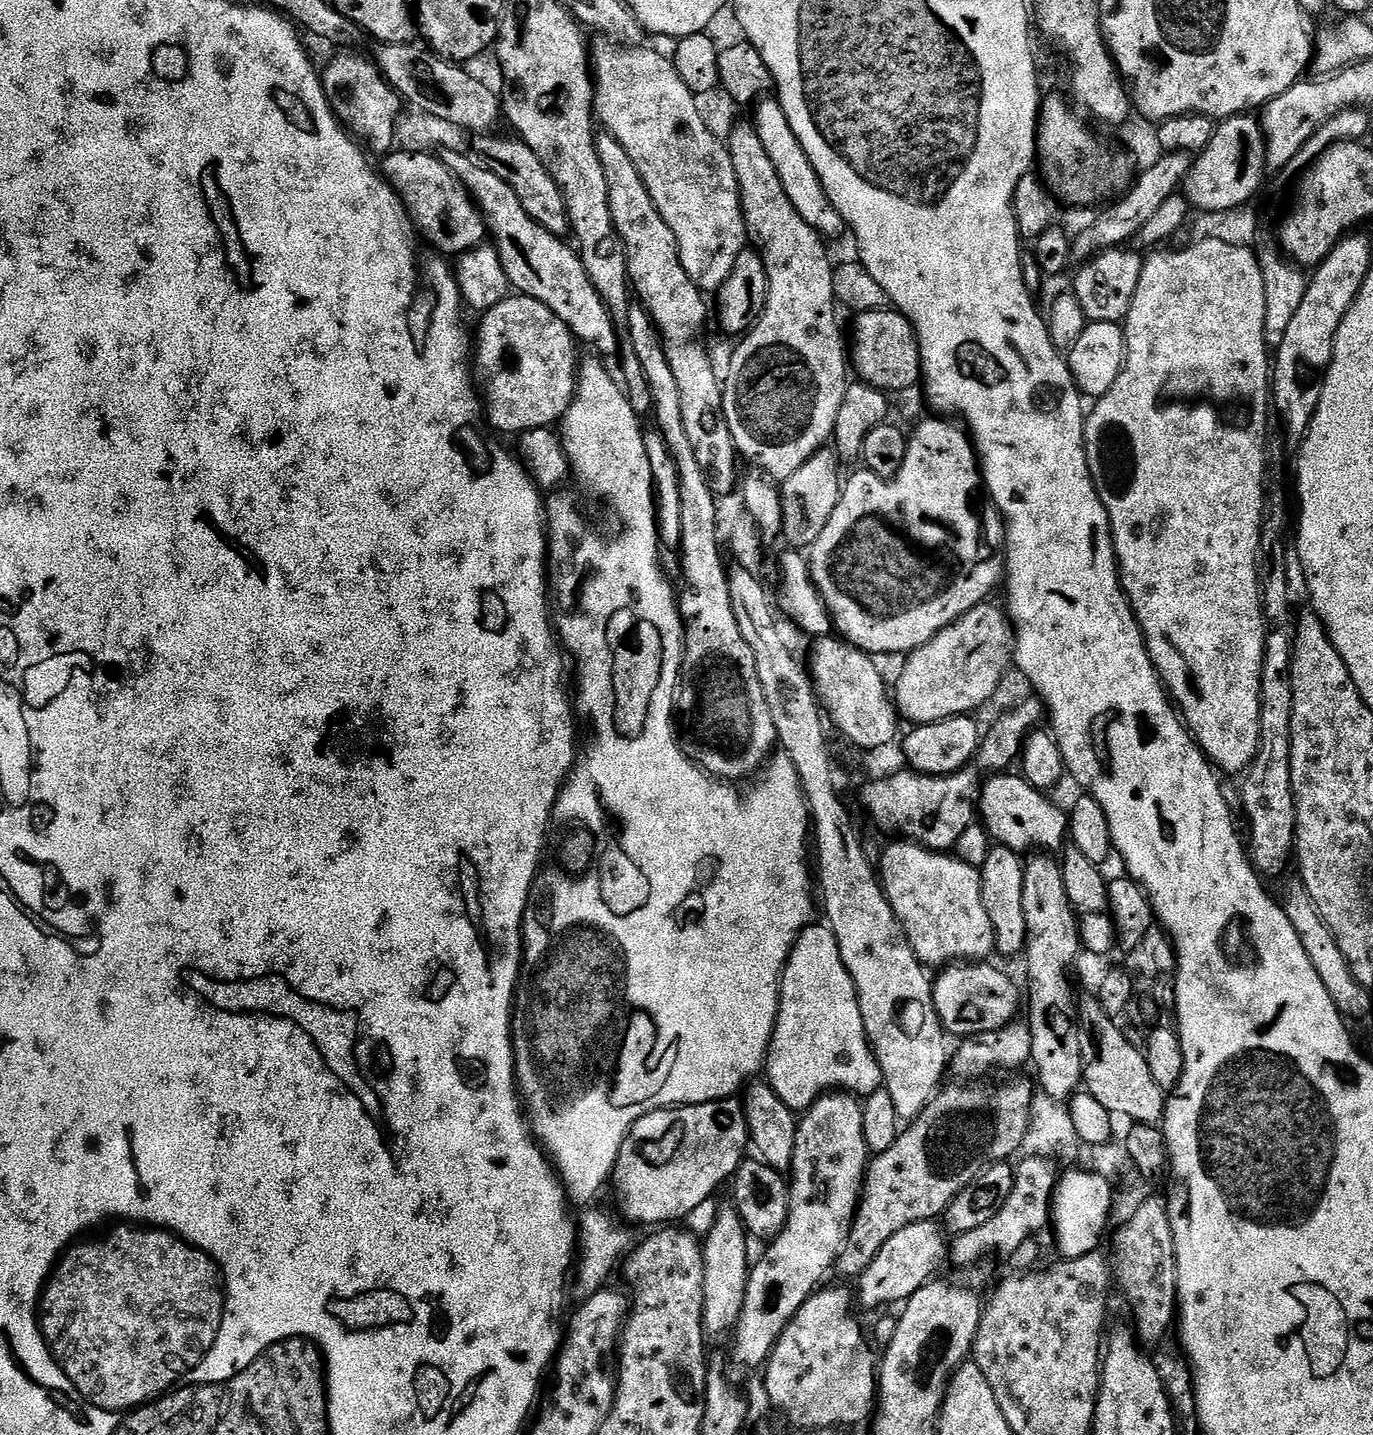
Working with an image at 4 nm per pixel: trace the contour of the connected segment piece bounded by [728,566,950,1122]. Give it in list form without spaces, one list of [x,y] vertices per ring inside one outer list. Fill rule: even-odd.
[[[728,568],[728,585],[730,586],[730,602],[734,606],[734,618],[738,618],[738,630],[742,630],[742,638],[746,638],[746,646],[750,646],[750,650],[754,653],[754,666],[758,670],[758,682],[762,682],[762,694],[766,694],[766,706],[770,706],[770,718],[774,718],[774,730],[776,731],[776,738],[779,747],[782,749],[783,755],[790,758],[790,762],[794,766],[794,770],[798,770],[798,778],[800,779],[800,788],[804,792],[804,798],[808,806],[808,814],[810,817],[811,827],[814,829],[814,876],[818,881],[818,896],[824,899],[824,916],[827,927],[832,929],[834,938],[838,942],[838,950],[842,954],[842,962],[846,966],[846,970],[850,974],[850,978],[856,987],[856,997],[858,998],[858,1006],[862,1014],[862,1022],[864,1023],[864,1033],[868,1035],[868,1042],[872,1046],[872,1052],[876,1055],[878,1066],[884,1075],[884,1082],[882,1088],[889,1092],[892,1102],[894,1102],[894,1110],[897,1117],[901,1121],[911,1122],[917,1120],[922,1114],[922,1110],[928,1108],[928,1103],[932,1101],[933,1096],[936,1095],[938,1089],[941,1087],[944,1072],[946,1076],[946,1069],[950,1064],[950,1048],[944,1045],[946,1033],[944,1030],[944,1023],[938,1018],[936,1007],[932,1001],[932,985],[933,981],[928,980],[929,973],[926,971],[925,965],[920,963],[920,960],[914,954],[914,950],[910,946],[910,942],[904,933],[902,922],[898,922],[898,918],[894,914],[894,910],[890,906],[890,902],[884,893],[884,886],[880,883],[880,878],[877,869],[868,861],[868,856],[864,853],[864,844],[860,841],[860,836],[856,833],[856,824],[852,821],[852,816],[848,813],[846,805],[840,801],[838,793],[838,786],[832,780],[834,767],[832,767],[832,756],[828,753],[828,740],[824,737],[824,724],[826,725],[825,717],[822,715],[822,709],[819,700],[816,699],[816,689],[813,685],[809,671],[799,664],[798,661],[792,657],[792,652],[788,649],[788,644],[784,641],[784,636],[780,633],[780,628],[776,625],[777,613],[772,612],[770,602],[764,594],[764,588],[756,581],[756,576],[752,572],[747,572],[744,568]]]

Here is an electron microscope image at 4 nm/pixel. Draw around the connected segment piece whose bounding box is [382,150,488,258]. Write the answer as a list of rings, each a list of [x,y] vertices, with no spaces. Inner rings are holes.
[[[393,150],[383,157],[382,164],[384,179],[403,200],[417,233],[441,256],[459,258],[485,243],[488,224],[483,212],[476,207],[464,183],[446,167],[439,155],[431,151]]]

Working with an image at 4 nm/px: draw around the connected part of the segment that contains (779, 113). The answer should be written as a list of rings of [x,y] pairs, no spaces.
[[[765,98],[755,105],[754,111],[756,113],[750,116],[750,123],[758,130],[758,139],[761,140],[762,147],[766,149],[766,154],[778,173],[778,179],[782,182],[782,190],[786,190],[786,198],[794,202],[794,210],[802,214],[802,222],[809,224],[824,238],[842,235],[846,232],[842,214],[834,210],[816,171],[810,166],[810,160],[806,158],[806,152],[802,150],[802,144],[795,137],[794,130],[790,130],[790,122],[782,110],[779,99]]]

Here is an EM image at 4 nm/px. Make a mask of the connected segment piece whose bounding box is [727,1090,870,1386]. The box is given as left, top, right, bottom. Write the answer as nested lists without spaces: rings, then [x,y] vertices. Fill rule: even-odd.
[[[834,1090],[824,1093],[807,1109],[799,1119],[796,1128],[794,1158],[790,1169],[789,1212],[785,1226],[770,1243],[762,1258],[749,1269],[747,1289],[741,1310],[740,1321],[736,1324],[732,1340],[732,1352],[727,1353],[728,1379],[740,1386],[747,1376],[768,1363],[772,1348],[786,1330],[798,1309],[819,1289],[830,1268],[835,1267],[843,1252],[856,1216],[860,1195],[863,1192],[864,1175],[870,1162],[870,1151],[865,1142],[863,1130],[863,1105],[851,1093]]]

